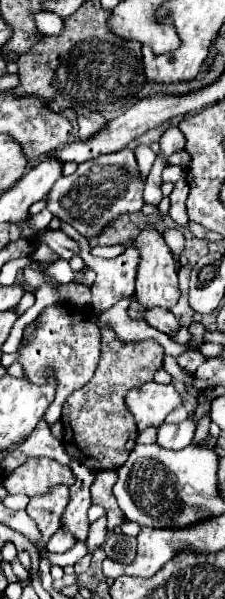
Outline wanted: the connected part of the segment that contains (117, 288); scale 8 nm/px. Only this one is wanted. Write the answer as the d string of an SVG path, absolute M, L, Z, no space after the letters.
M128 247L122 255L114 259L102 259L90 255L90 251L80 251L84 263L96 271L96 281L92 283L92 307L96 311L110 309L116 301L134 295L138 249Z

